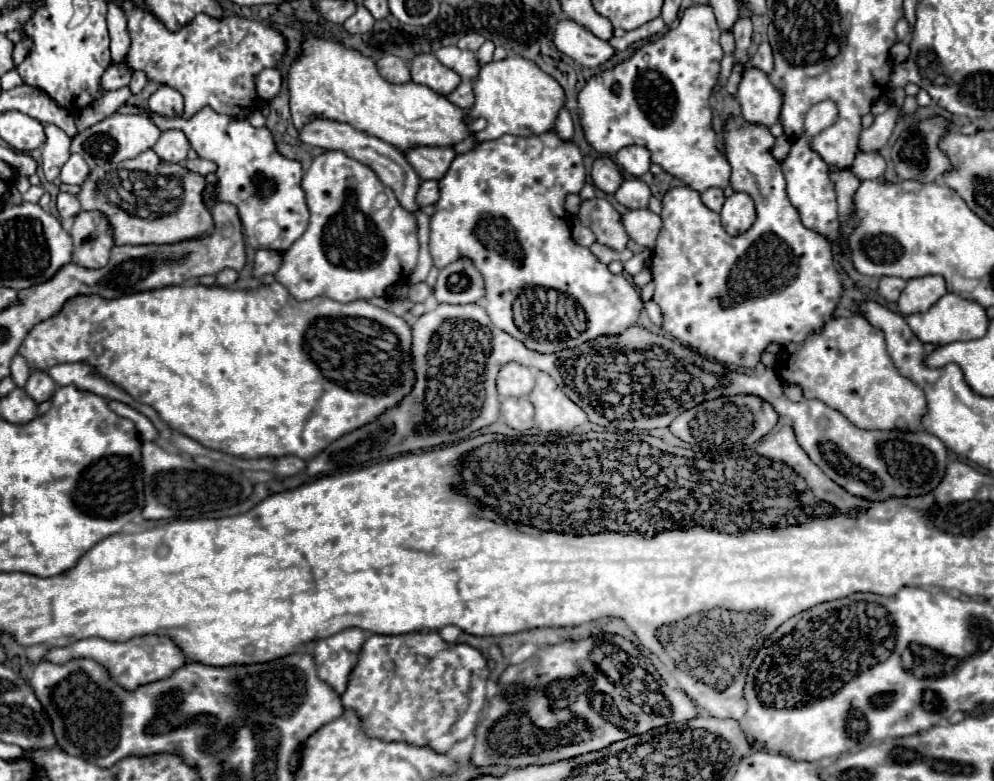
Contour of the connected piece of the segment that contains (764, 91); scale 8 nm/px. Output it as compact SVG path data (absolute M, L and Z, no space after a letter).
M748 66L742 70L736 98L740 102L744 122L762 126L772 126L778 122L782 100L762 70Z

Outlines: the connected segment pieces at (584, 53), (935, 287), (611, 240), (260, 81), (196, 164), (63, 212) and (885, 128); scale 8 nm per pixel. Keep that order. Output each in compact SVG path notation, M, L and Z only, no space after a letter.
M560 18L554 22L552 42L558 52L588 68L602 66L614 54L614 48L606 40L600 40L572 18Z
M922 276L908 280L904 292L898 298L900 314L908 316L914 312L926 312L936 300L946 294L946 280L942 276Z
M602 198L584 200L580 206L580 222L596 234L596 242L604 244L616 252L622 252L630 240L620 212Z
M266 68L256 76L256 92L264 100L272 100L280 90L280 72L276 68Z
M202 158L184 160L184 166L186 166L190 172L202 174L202 176L206 176L206 174L210 174L210 172L214 172L214 170L216 170L216 166L214 166L212 162L208 162L208 160L202 160Z
M60 192L58 194L58 212L60 216L66 220L66 218L72 218L80 212L80 202L74 194L68 194L68 192Z
M892 106L892 108L888 108L884 114L874 116L872 126L860 132L860 142L858 142L858 146L860 146L862 150L866 150L866 152L880 152L880 150L886 146L892 130L894 130L898 112L900 112L898 106Z

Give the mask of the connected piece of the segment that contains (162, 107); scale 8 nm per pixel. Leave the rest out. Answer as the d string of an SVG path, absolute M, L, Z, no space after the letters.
M162 84L150 96L148 108L152 108L152 112L160 112L162 116L176 116L184 110L184 100L182 100L182 94L176 88Z

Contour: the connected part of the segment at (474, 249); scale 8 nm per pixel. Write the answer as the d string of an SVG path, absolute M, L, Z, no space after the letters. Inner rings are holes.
M552 128L540 136L502 136L492 142L478 142L472 150L458 154L448 172L438 180L440 198L434 204L434 214L430 216L430 240L428 250L436 268L444 268L458 258L470 258L476 270L484 278L484 308L492 320L492 324L510 336L518 338L532 350L538 352L556 352L560 348L574 348L592 336L602 334L618 334L626 326L638 320L642 300L638 290L622 276L608 272L606 264L598 262L588 248L574 244L570 236L570 224L566 220L564 202L570 194L580 194L586 184L586 168L582 160L582 152L576 142L562 140L558 132ZM526 286L542 286L562 292L572 298L572 304L578 312L584 314L584 324L576 324L576 310L568 312L574 316L566 316L566 332L560 334L558 340L534 340L520 332L512 320L512 302Z

